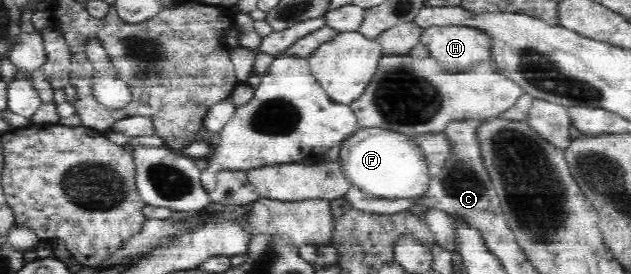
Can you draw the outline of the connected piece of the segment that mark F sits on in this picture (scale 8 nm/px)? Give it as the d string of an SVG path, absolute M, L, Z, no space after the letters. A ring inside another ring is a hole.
M382 128L359 129L353 133L341 143L339 160L354 185L376 197L420 195L430 178L426 174L426 165L416 142L407 135Z

